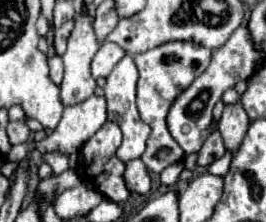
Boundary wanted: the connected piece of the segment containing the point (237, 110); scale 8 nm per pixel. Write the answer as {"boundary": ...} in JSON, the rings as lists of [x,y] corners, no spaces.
{"boundary":[[[241,102],[227,104],[221,120],[217,122],[217,130],[221,132],[221,136],[225,140],[225,148],[235,152],[239,148],[243,136],[247,134],[247,128],[249,128],[249,116],[247,116],[245,108],[241,106]]]}

